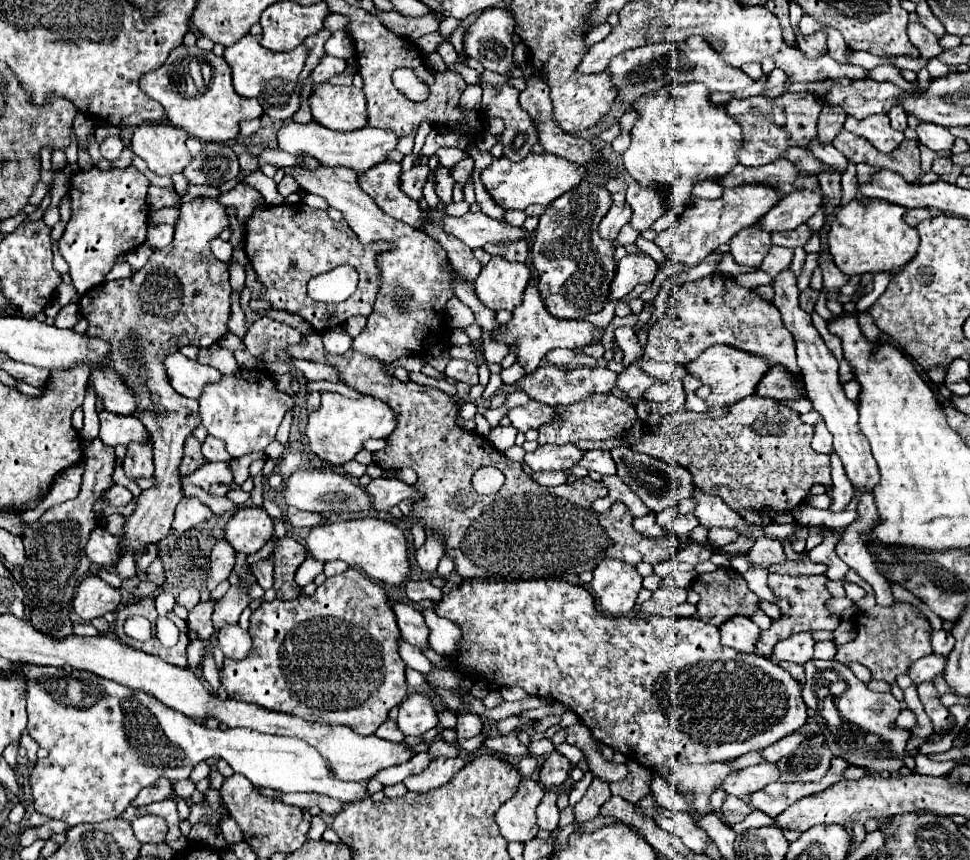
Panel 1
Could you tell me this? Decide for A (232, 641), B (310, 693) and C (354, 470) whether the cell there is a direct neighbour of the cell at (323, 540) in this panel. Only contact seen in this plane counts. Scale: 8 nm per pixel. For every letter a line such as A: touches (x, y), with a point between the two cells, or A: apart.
A: apart
B: touches (363, 574)
C: apart

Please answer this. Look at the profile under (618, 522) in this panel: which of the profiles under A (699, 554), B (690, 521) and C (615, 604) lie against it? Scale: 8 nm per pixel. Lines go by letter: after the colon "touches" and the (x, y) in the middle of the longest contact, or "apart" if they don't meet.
A: touches (677, 551)
B: touches (676, 534)
C: touches (614, 558)

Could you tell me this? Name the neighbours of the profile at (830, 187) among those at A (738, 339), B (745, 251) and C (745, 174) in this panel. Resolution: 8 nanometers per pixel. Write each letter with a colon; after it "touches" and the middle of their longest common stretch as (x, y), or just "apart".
A: apart
B: apart
C: touches (819, 185)

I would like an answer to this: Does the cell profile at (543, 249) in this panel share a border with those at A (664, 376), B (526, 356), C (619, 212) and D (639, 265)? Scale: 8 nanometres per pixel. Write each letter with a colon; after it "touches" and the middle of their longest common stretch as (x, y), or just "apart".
A: apart
B: touches (547, 308)
C: touches (598, 226)
D: touches (611, 281)

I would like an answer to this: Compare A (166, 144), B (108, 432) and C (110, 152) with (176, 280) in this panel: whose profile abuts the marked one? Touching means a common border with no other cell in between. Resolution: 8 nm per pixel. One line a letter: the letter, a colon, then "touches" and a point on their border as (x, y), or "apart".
A: apart
B: touches (144, 426)
C: apart

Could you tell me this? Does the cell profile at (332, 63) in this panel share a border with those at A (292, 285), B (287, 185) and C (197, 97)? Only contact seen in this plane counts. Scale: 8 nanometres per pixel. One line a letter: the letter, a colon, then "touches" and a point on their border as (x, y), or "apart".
A: apart
B: apart
C: apart

